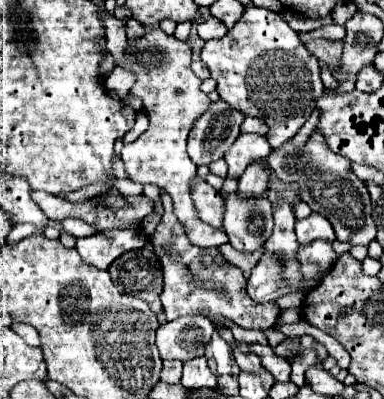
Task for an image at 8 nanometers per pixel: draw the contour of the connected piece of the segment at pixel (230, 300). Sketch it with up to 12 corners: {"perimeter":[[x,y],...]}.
{"perimeter":[[160,191],[150,237],[164,271],[166,321],[220,315],[272,327],[274,303],[246,295],[242,271],[218,249],[190,245]]}

